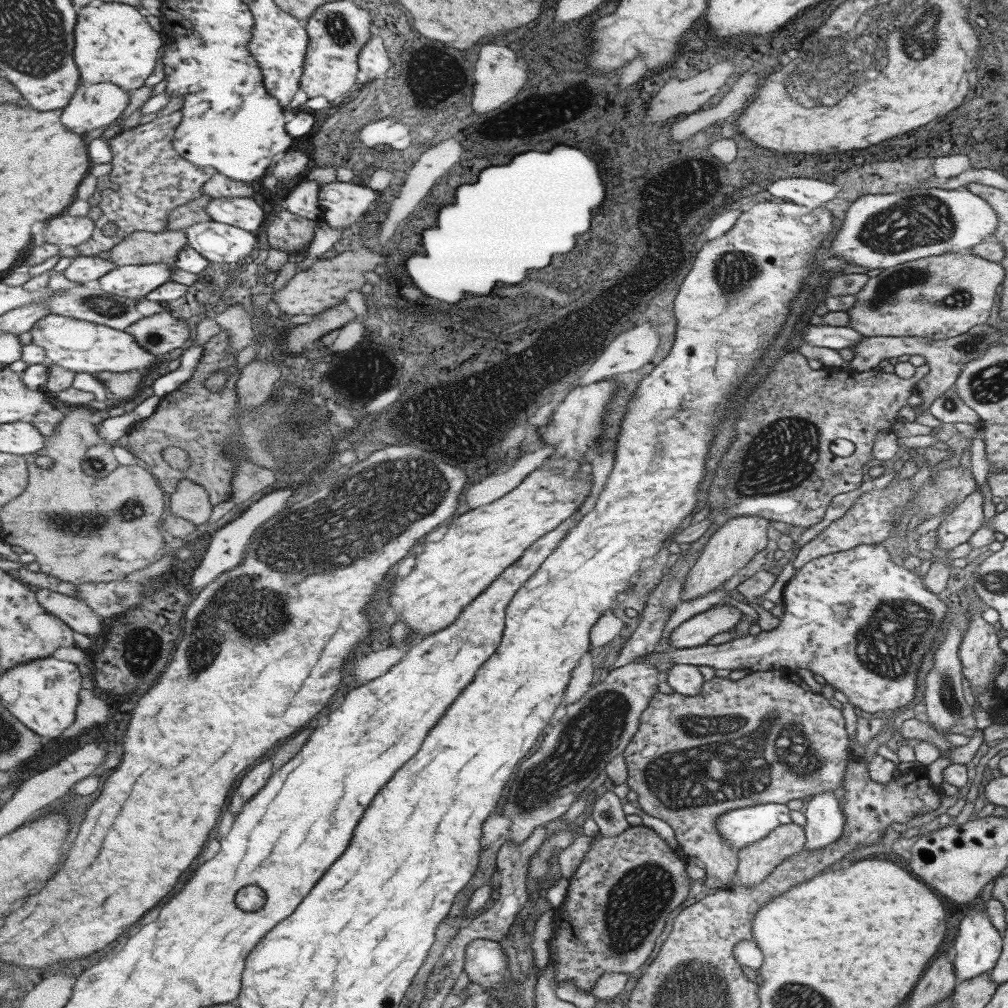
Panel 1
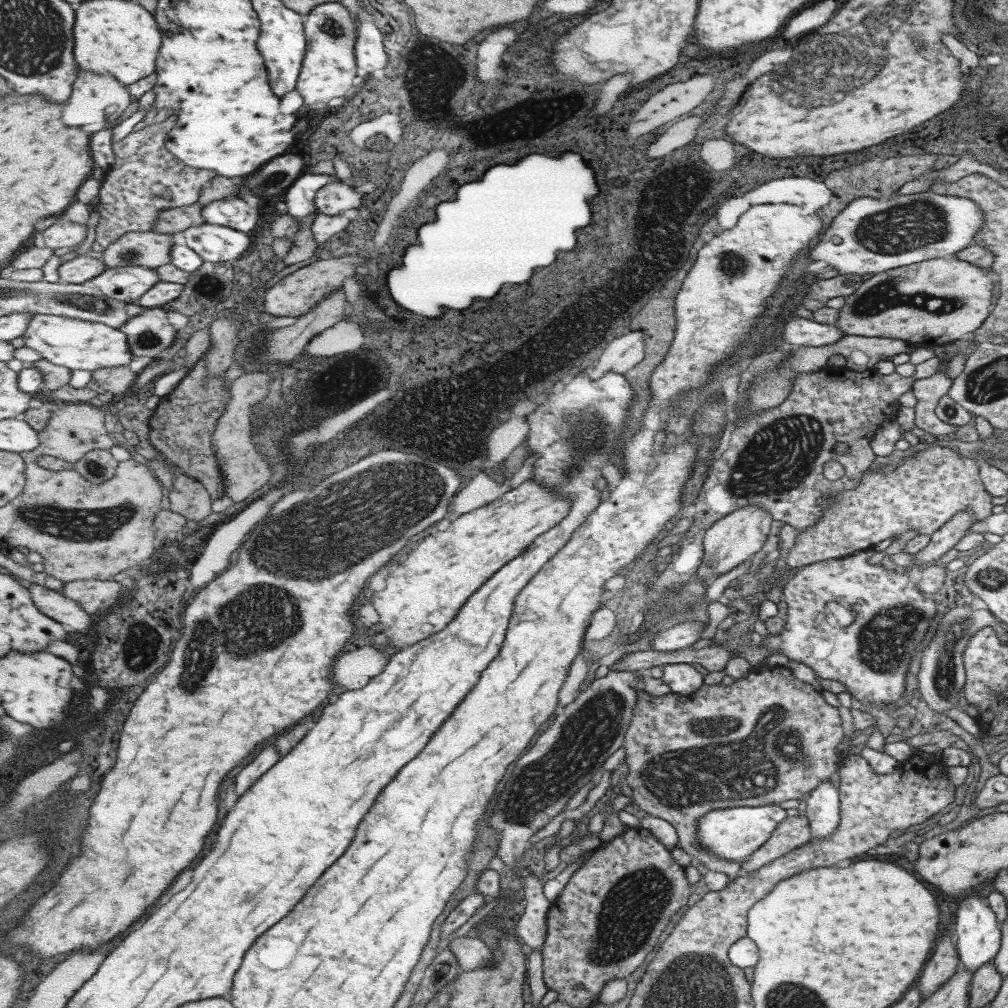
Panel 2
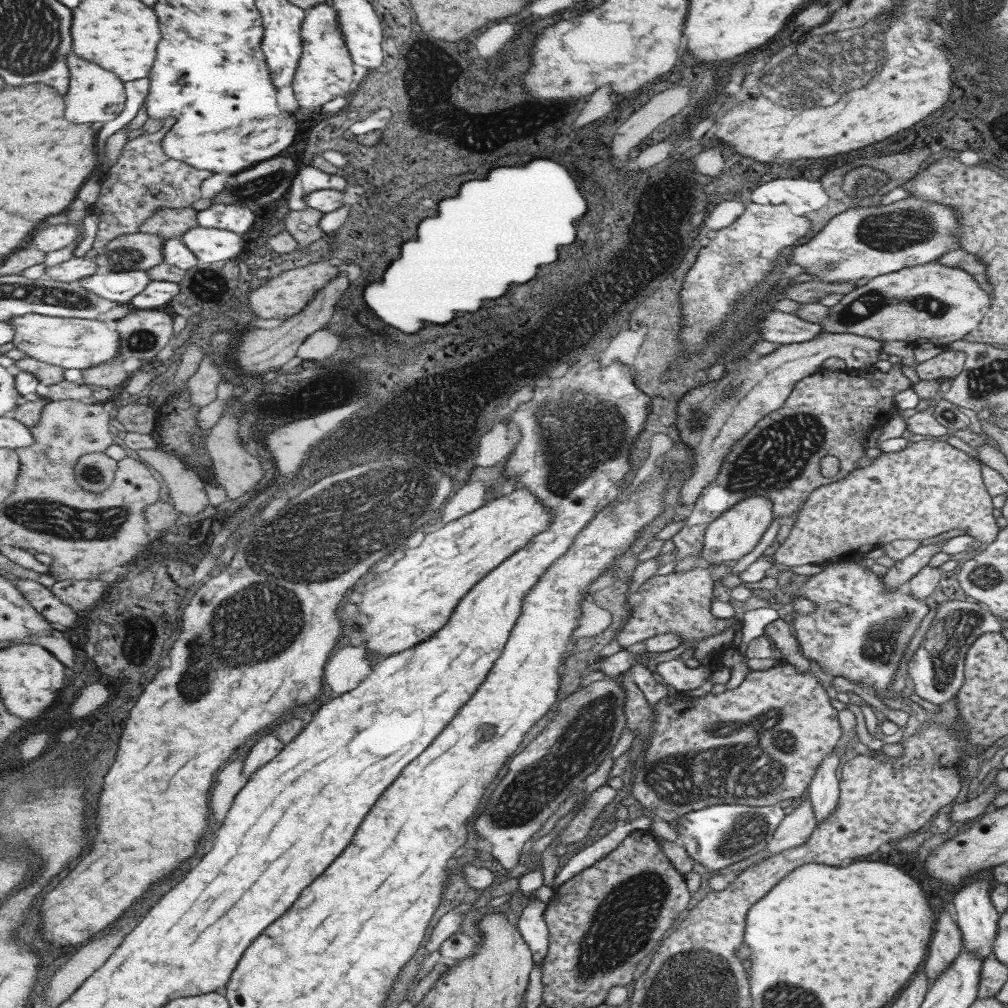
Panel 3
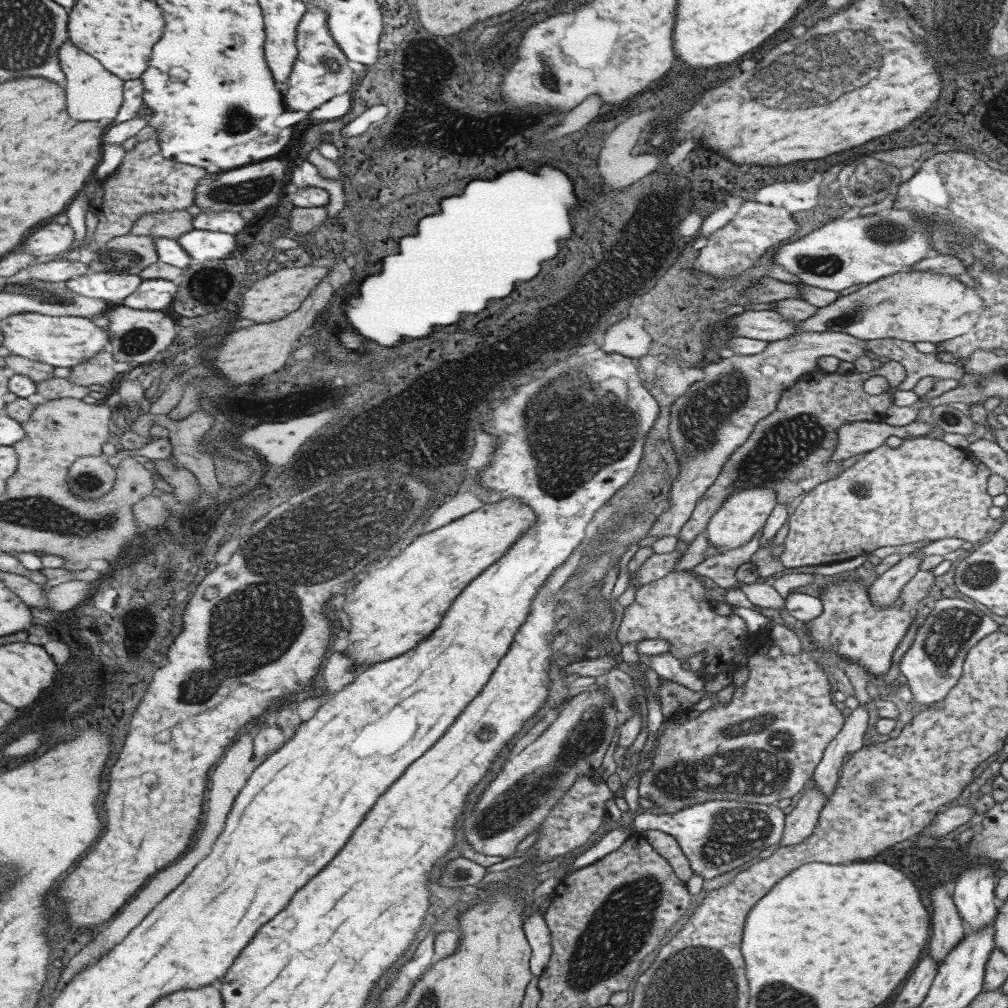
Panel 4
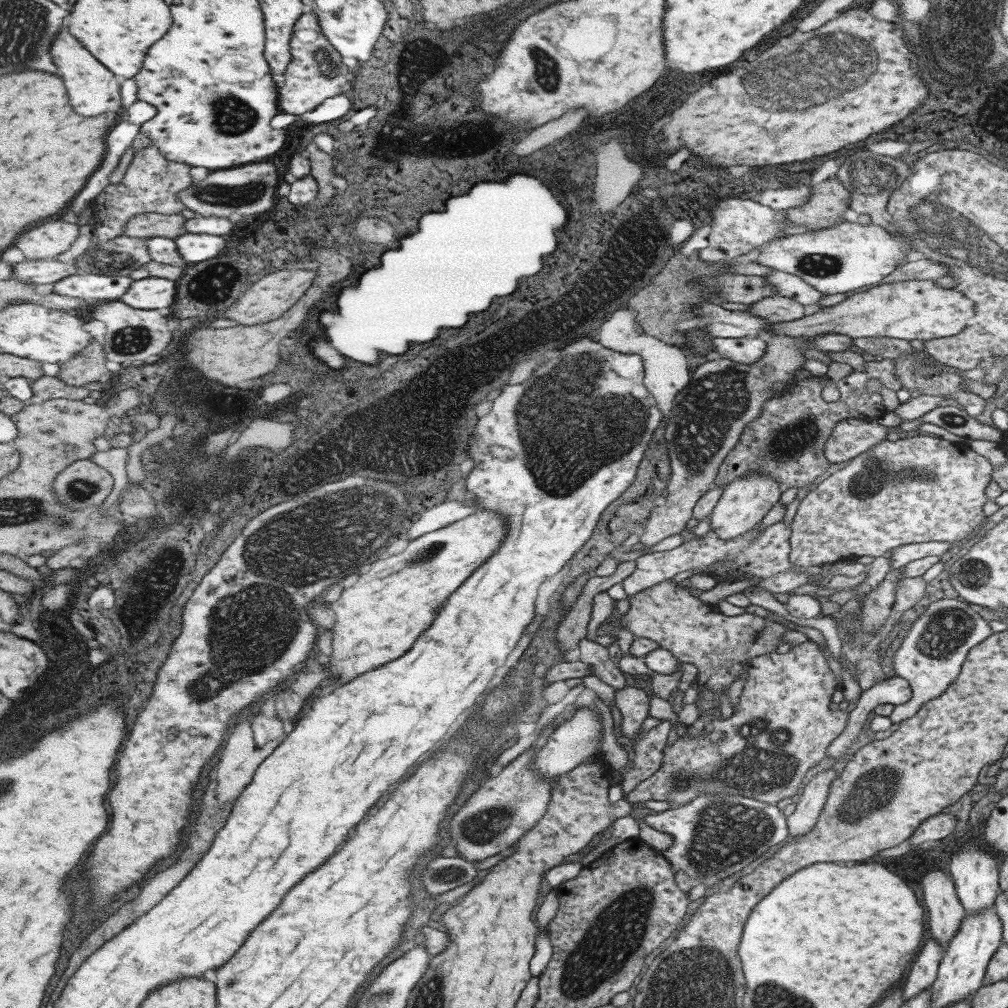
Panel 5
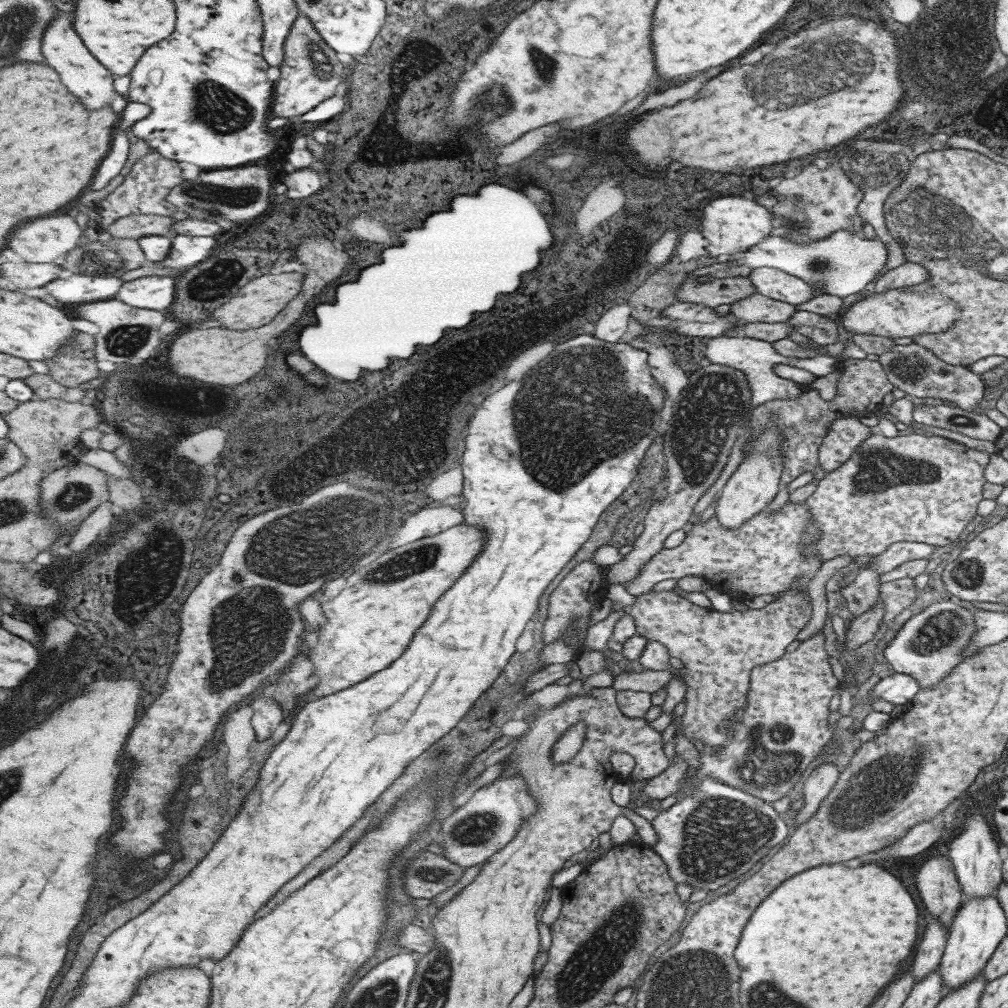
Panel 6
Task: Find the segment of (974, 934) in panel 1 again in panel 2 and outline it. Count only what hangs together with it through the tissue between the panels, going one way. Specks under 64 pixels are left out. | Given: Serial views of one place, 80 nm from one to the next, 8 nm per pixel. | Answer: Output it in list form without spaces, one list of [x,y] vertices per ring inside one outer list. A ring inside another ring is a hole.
[[[977,888],[966,897],[959,898],[957,912],[955,912],[955,948],[959,966],[975,972],[982,964],[992,962],[1000,945],[1000,927],[994,912],[985,904],[983,896]]]

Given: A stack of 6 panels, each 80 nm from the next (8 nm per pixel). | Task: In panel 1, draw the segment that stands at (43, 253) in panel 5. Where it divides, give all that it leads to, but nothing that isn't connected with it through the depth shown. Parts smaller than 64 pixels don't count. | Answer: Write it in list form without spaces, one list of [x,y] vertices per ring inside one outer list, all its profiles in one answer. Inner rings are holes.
[[[64,213],[51,219],[42,236],[46,243],[77,247],[87,242],[94,235],[96,228],[96,221],[91,218]]]

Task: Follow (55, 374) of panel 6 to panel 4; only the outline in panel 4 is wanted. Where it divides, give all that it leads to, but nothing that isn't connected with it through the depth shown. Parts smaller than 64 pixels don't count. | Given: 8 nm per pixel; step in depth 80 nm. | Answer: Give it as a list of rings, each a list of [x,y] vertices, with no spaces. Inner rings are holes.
[[[103,351],[102,354],[95,355],[93,359],[86,360],[77,367],[71,367],[71,377],[68,379],[81,386],[99,384],[106,389],[124,378],[123,374],[118,374],[115,370],[117,361],[113,353]]]

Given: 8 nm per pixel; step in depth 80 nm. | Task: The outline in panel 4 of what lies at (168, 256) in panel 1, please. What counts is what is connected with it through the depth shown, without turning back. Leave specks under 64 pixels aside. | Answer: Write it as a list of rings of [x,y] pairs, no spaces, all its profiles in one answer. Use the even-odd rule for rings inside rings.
[[[131,232],[100,246],[93,253],[89,265],[95,273],[139,274],[149,264],[159,261],[158,258],[155,237],[139,236]]]

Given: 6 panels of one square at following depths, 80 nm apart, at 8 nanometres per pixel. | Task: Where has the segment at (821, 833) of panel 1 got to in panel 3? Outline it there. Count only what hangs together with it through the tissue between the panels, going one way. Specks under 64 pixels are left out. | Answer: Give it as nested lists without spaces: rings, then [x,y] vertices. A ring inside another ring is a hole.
[[[829,751],[808,784],[807,796],[817,825],[837,806],[838,780],[835,770],[840,766],[839,758],[834,751]]]

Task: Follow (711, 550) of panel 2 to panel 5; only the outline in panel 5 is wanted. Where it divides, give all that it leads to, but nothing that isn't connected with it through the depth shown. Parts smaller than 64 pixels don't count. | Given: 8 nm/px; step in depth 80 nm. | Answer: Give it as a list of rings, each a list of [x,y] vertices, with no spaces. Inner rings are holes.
[[[743,473],[722,488],[712,513],[709,515],[709,526],[719,540],[733,540],[760,524],[766,512],[775,504],[780,495],[776,480],[767,473]]]

